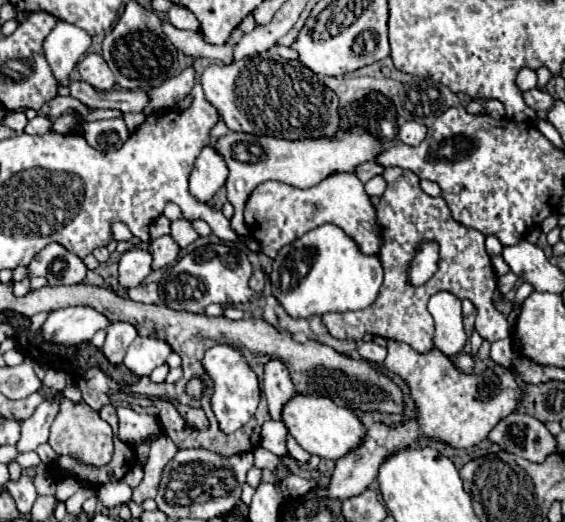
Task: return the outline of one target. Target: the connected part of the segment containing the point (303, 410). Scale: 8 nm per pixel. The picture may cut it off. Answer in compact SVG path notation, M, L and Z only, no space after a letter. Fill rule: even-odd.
M294 395L284 407L282 419L286 429L292 433L292 437L300 443L302 449L306 449L310 455L318 455L334 461L350 453L350 449L356 449L362 443L362 437L366 435L364 425L354 415L354 411L346 407L338 407L330 399L316 395Z

